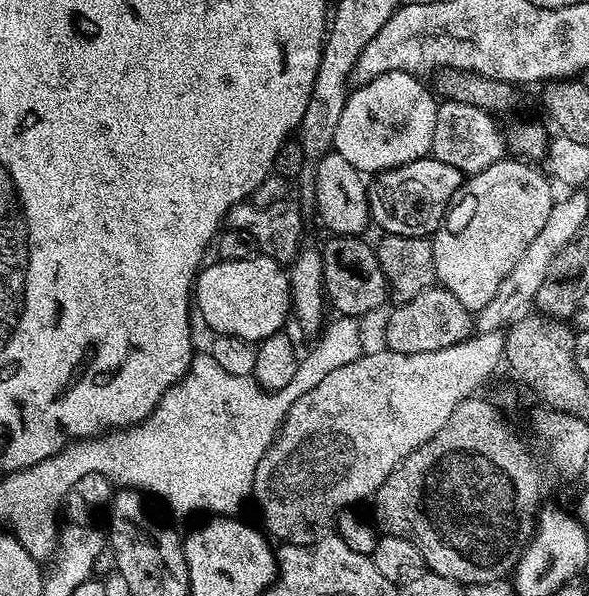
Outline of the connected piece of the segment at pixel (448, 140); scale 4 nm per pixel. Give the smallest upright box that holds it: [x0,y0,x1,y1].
[430,100,505,175]

